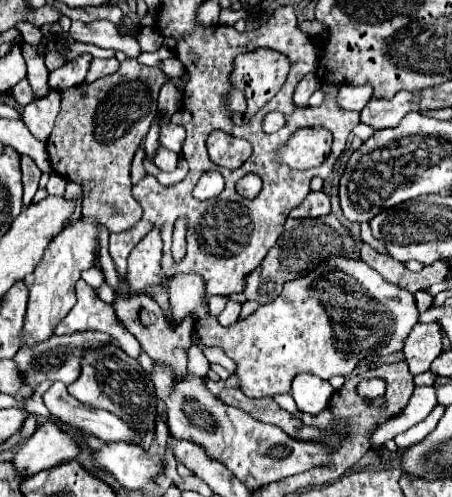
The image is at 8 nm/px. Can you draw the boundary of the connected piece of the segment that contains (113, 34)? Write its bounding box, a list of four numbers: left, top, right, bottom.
[71,21,141,57]

